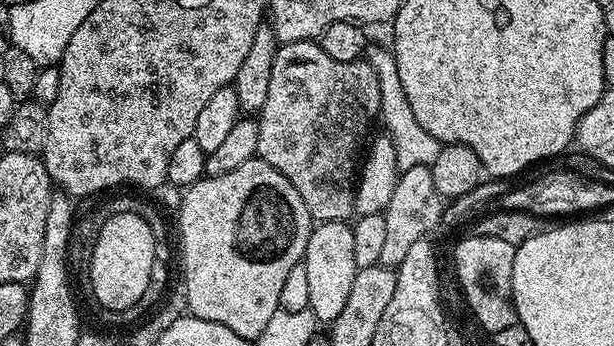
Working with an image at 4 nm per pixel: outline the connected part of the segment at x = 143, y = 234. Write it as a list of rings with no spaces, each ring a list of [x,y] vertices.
[[[117,214],[106,220],[97,235],[97,242],[87,270],[93,297],[110,314],[135,307],[151,282],[151,267],[155,261],[156,239],[149,226],[139,215]]]

